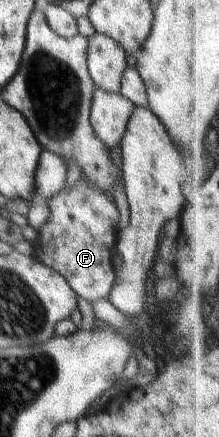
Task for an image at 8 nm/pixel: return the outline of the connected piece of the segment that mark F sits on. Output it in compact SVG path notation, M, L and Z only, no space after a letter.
M79 178L75 186L65 186L62 192L51 196L47 205L51 216L37 230L38 235L32 243L34 258L39 263L55 270L69 284L69 288L75 292L75 295L84 298L89 303L106 300L113 288L116 274L112 258L116 253L120 213L114 198L105 196L101 190L89 188L89 184L83 178Z

